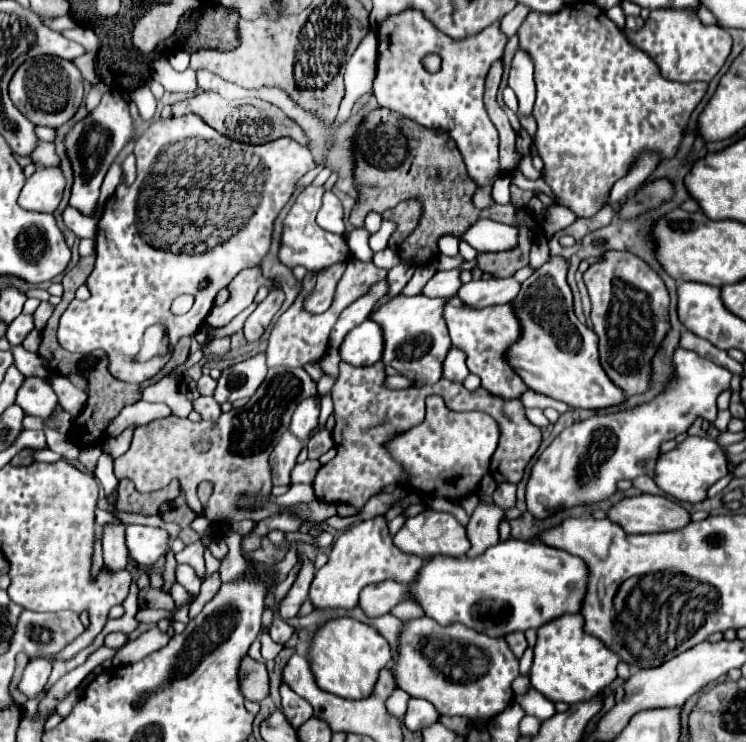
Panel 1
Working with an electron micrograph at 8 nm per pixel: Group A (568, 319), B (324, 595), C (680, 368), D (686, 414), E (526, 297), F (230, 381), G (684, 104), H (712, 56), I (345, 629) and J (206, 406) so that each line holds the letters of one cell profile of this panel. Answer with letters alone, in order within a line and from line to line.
A E
B
C D
F
G
H
I
J

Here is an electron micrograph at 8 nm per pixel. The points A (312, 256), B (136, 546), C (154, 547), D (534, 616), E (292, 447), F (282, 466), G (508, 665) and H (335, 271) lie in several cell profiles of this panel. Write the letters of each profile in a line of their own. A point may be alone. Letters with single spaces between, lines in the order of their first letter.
A
B C
D
E F
G
H

